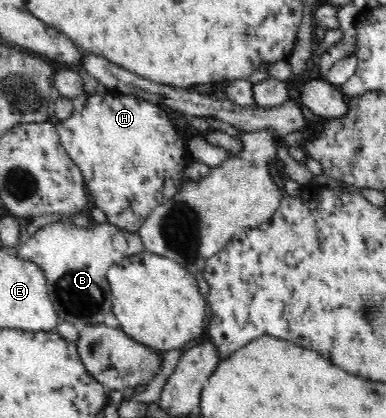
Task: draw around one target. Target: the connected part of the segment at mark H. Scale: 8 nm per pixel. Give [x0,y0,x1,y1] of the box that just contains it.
[54,91,186,233]

